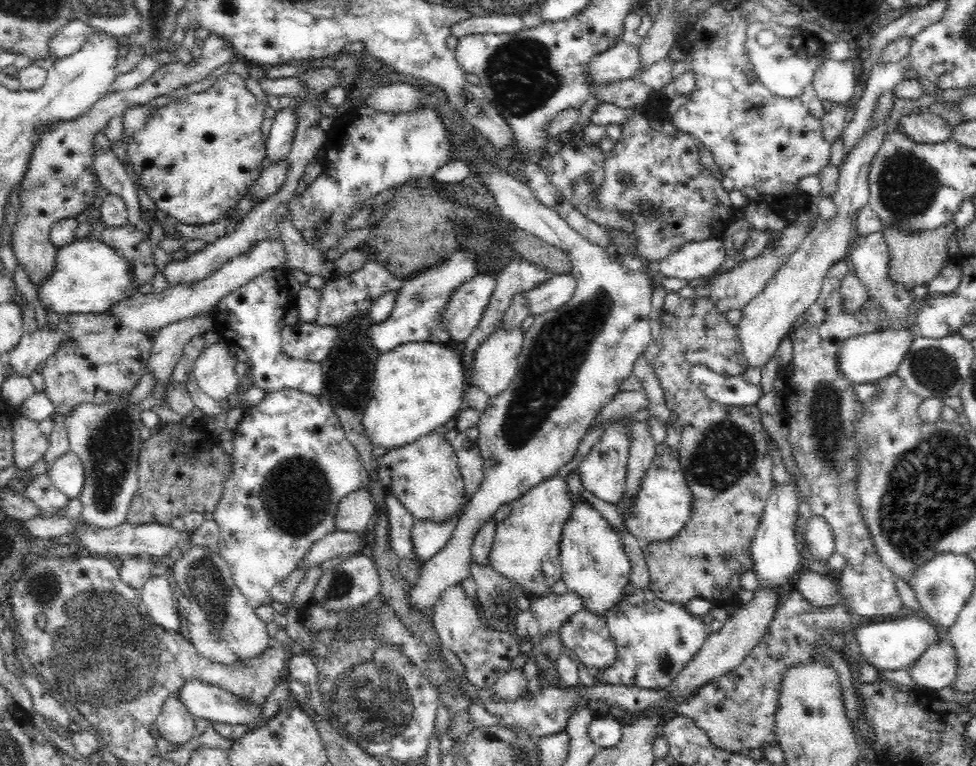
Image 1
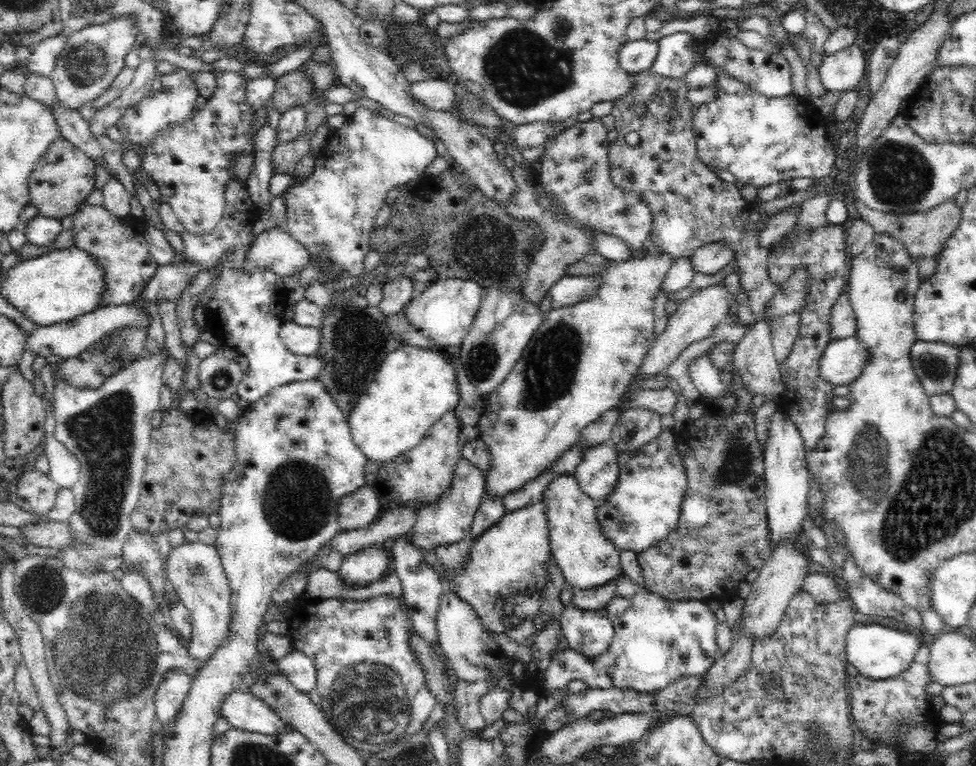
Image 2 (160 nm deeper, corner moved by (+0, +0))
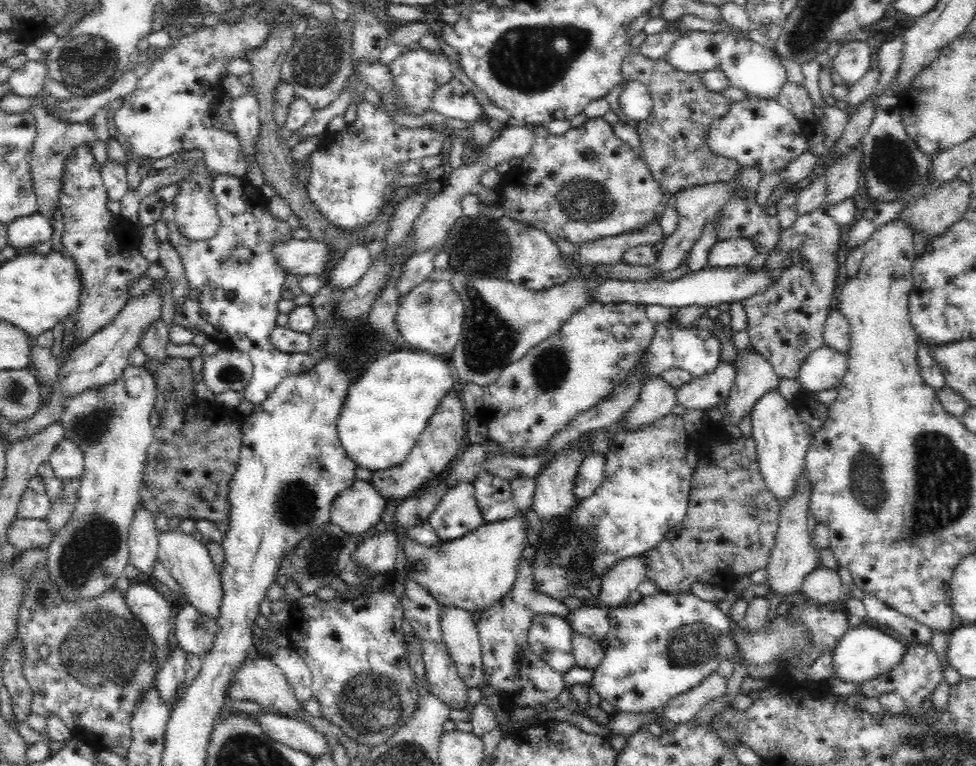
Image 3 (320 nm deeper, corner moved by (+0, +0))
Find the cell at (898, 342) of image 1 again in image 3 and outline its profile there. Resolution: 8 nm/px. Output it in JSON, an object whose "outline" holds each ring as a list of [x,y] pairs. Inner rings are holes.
{"outline":[[[824,344],[809,354],[798,372],[798,377],[803,390],[820,392],[836,388],[847,372],[847,353]]]}

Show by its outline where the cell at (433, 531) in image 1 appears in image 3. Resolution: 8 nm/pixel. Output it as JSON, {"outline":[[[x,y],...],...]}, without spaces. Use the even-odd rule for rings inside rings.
{"outline":[[[456,481],[447,487],[427,521],[443,542],[465,537],[484,524],[473,481]]]}

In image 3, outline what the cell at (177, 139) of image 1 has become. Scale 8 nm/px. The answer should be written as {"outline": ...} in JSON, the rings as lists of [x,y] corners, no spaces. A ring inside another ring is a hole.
{"outline":[[[205,160],[194,162],[188,172],[178,180],[178,192],[174,196],[173,206],[175,222],[179,232],[192,241],[208,240],[217,234],[221,221],[217,212],[217,199],[213,194],[214,174],[206,166]]]}

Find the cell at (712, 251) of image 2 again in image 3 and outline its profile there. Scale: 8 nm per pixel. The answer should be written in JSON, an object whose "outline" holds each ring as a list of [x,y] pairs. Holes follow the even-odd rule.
{"outline":[[[744,238],[716,242],[708,254],[708,268],[746,266],[754,259],[756,251],[752,242]]]}

